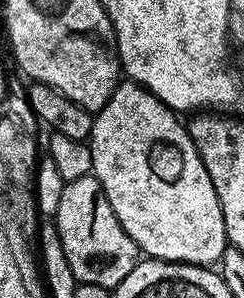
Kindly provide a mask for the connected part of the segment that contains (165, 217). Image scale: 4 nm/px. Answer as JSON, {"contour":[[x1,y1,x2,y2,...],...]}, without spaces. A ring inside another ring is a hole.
{"contour":[[118,81,115,92,111,92,111,100,107,100,107,104,103,104,103,108,93,114,93,127,87,139,91,148,91,160,93,161,92,175,99,180,111,208,119,220,119,224,123,224,127,236,131,236,131,240,135,240,137,249,142,255,149,258,160,258,162,262,186,262,188,266,209,268,220,263,221,254,227,245,223,212,219,208,219,196,215,196,215,184,211,184,211,176,207,176,207,168,203,168,203,160,191,140,186,123,184,121,180,122,177,118,180,117,169,107,162,104,151,91,145,90,135,82]]}

